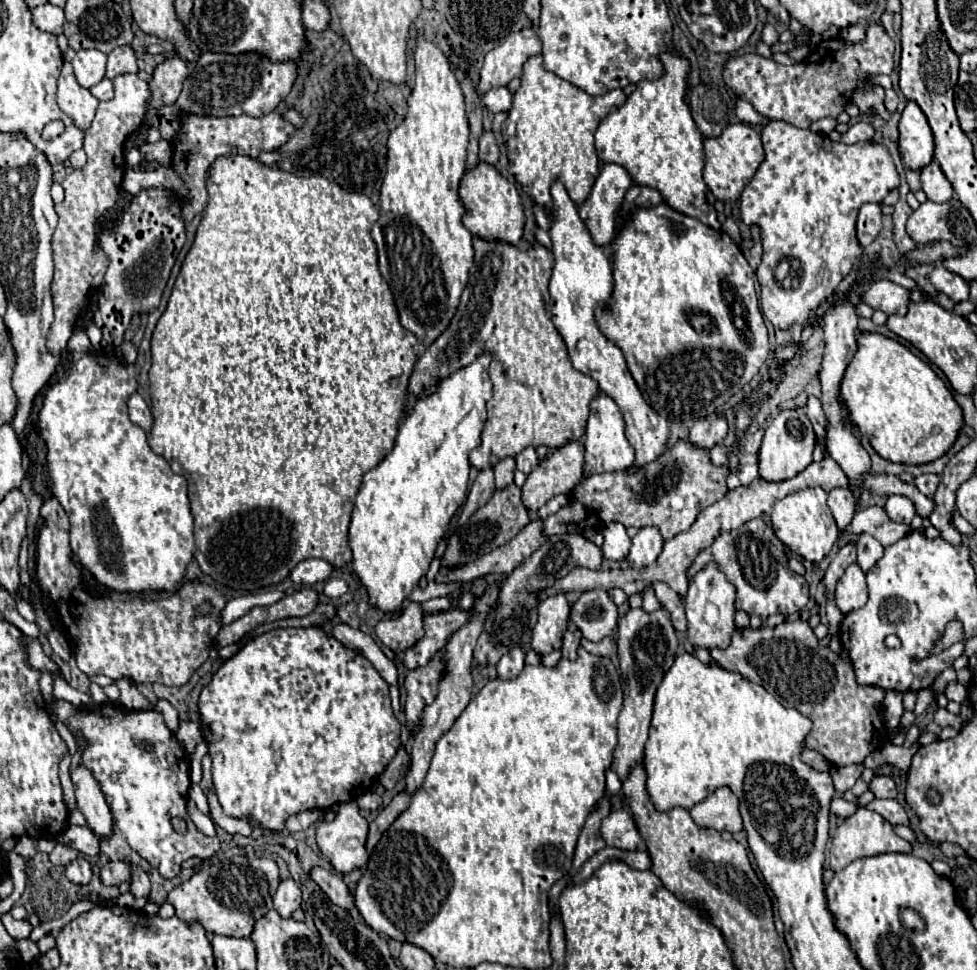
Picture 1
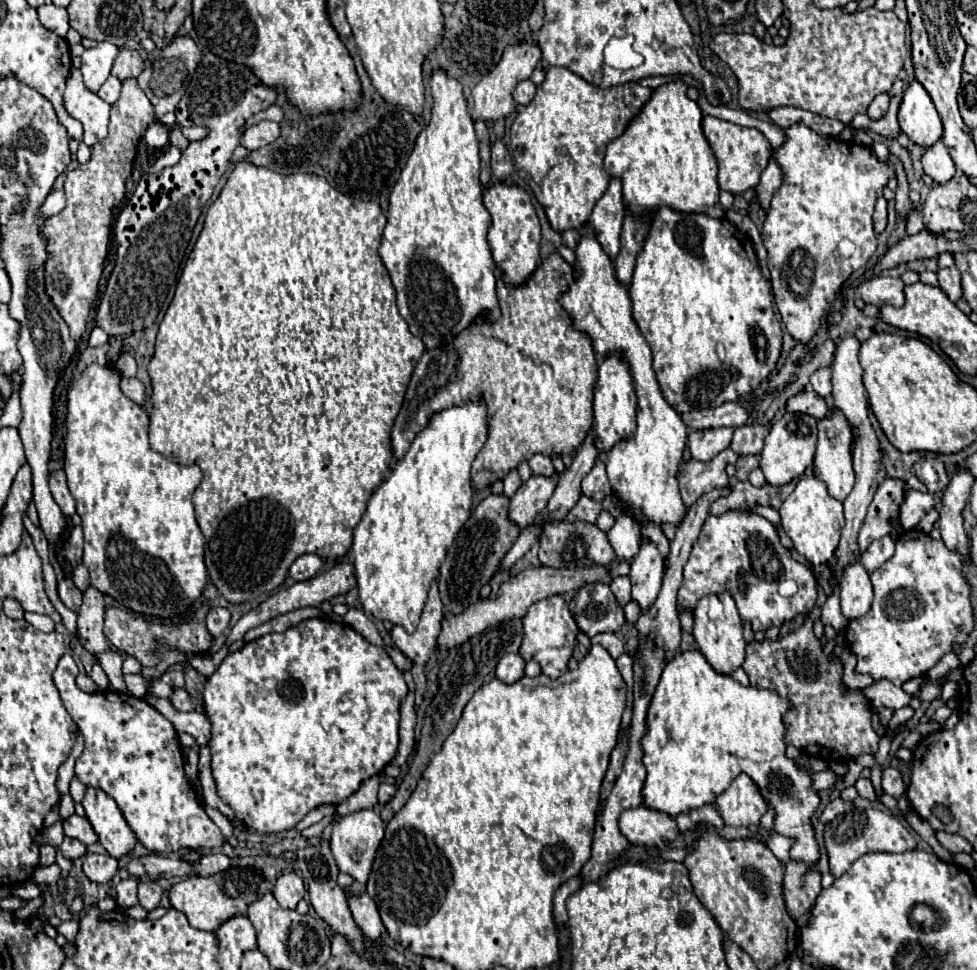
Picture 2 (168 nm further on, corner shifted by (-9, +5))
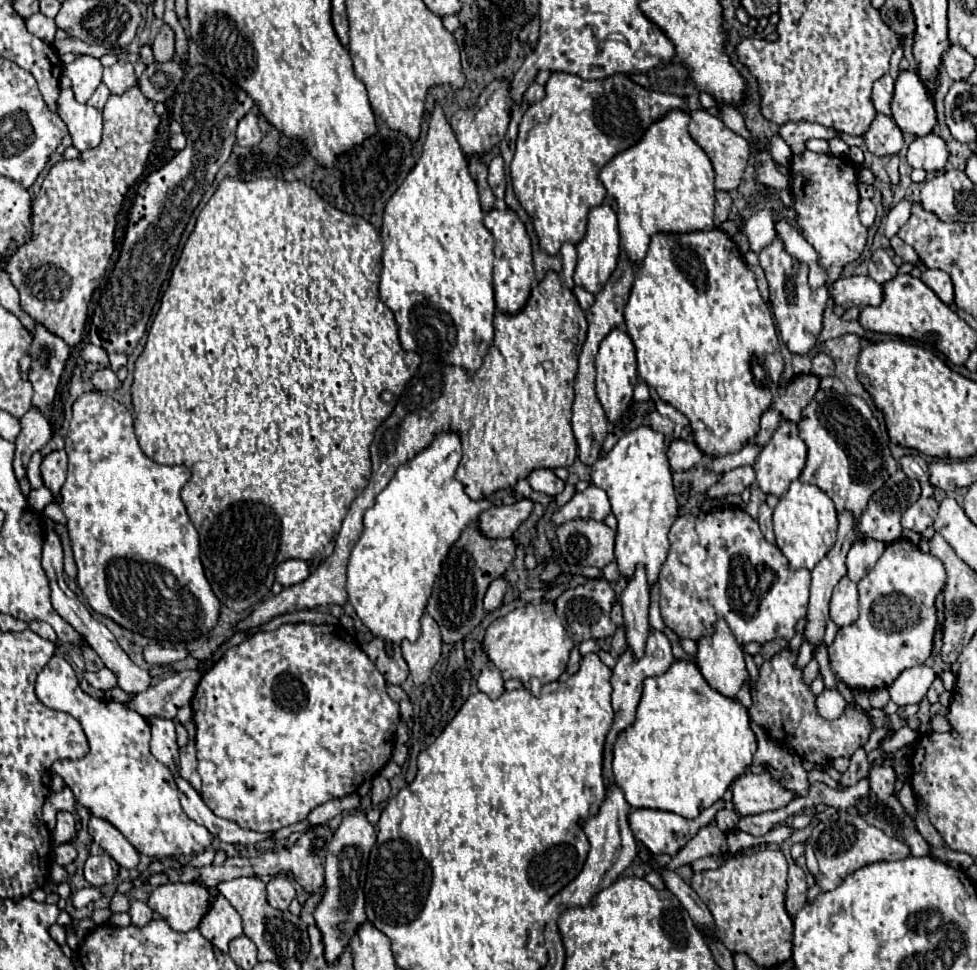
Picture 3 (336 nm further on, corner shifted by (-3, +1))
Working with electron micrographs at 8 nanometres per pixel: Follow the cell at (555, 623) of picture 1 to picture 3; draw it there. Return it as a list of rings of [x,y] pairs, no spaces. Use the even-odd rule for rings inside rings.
[[[554,602],[520,604],[512,612],[496,618],[484,632],[482,640],[488,660],[502,672],[504,680],[518,678],[534,696],[540,694],[544,684],[556,682],[566,670],[574,642],[568,638],[562,622],[554,612]]]

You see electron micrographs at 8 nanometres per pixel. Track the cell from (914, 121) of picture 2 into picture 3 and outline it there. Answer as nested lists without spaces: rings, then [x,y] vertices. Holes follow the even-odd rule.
[[[900,70],[894,82],[892,118],[902,132],[926,136],[936,124],[936,112],[928,88],[916,70]]]

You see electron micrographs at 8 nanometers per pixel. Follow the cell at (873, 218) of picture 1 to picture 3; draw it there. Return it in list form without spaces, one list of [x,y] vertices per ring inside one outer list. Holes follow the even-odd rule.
[[[860,200],[858,204],[858,218],[860,222],[870,228],[874,224],[874,218],[876,218],[876,206],[872,204],[872,200]]]

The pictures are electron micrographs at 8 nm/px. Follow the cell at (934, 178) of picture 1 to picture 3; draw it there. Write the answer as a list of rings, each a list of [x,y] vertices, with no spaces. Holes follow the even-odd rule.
[[[930,132],[926,136],[916,136],[910,142],[906,158],[912,168],[924,168],[926,172],[934,172],[944,168],[948,160],[948,150],[944,140],[934,132]]]

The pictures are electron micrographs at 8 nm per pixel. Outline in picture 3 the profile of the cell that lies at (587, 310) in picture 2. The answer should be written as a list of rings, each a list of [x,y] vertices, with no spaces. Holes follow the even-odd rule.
[[[636,428],[624,434],[618,444],[592,466],[592,482],[602,488],[618,520],[616,564],[624,578],[632,578],[638,564],[646,568],[648,582],[654,586],[658,572],[668,556],[668,532],[678,516],[678,502],[672,486],[672,470],[666,458],[666,438],[652,428]]]

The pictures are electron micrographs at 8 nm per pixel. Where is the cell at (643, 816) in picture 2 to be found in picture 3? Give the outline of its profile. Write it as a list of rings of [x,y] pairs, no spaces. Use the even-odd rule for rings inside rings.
[[[716,802],[714,806],[702,810],[694,820],[686,820],[684,816],[678,816],[674,812],[664,812],[664,810],[650,810],[650,808],[640,808],[640,810],[632,810],[628,820],[630,820],[630,828],[634,832],[634,838],[646,846],[652,854],[668,854],[674,856],[680,848],[686,846],[688,840],[692,840],[696,836],[696,832],[708,824],[714,822],[714,814],[718,812],[718,808],[722,808],[720,802]]]

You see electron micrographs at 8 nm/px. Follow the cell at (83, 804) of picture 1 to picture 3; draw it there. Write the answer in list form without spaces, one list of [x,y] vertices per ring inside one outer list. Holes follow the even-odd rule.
[[[90,818],[88,822],[88,834],[92,836],[92,840],[104,848],[122,868],[136,868],[138,866],[138,852],[136,848],[106,820],[100,818]]]

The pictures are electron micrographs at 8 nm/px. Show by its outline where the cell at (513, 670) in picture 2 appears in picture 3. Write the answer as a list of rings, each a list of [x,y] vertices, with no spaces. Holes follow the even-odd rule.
[[[488,662],[486,668],[482,668],[482,672],[478,674],[476,688],[478,688],[480,692],[484,692],[486,696],[490,696],[492,700],[496,700],[496,698],[504,692],[504,680],[502,680],[500,670],[498,670],[494,664]]]

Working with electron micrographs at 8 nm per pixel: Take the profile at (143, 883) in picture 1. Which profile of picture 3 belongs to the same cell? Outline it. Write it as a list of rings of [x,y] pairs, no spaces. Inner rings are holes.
[[[134,900],[130,904],[128,914],[130,914],[130,920],[132,920],[132,924],[136,928],[144,928],[152,920],[152,916],[154,916],[154,912],[148,908],[148,904],[144,900]]]

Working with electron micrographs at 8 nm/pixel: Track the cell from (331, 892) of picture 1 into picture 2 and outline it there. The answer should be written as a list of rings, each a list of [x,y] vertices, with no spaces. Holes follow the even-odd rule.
[[[350,892],[348,906],[350,906],[350,912],[352,912],[356,924],[362,928],[362,932],[374,940],[380,940],[384,934],[384,926],[382,926],[374,900],[366,892],[360,892],[360,894]]]

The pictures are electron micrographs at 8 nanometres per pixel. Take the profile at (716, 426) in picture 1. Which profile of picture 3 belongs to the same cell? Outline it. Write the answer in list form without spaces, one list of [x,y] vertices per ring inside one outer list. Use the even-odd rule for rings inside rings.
[[[672,440],[666,450],[672,472],[684,472],[702,460],[702,452],[692,440]]]

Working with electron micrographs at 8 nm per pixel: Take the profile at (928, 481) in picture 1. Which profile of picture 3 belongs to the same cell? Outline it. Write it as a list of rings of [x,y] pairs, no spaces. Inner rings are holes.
[[[918,454],[902,456],[902,458],[900,458],[900,466],[902,466],[902,470],[904,470],[910,478],[916,479],[920,483],[929,480],[927,462],[922,456],[918,456]]]

